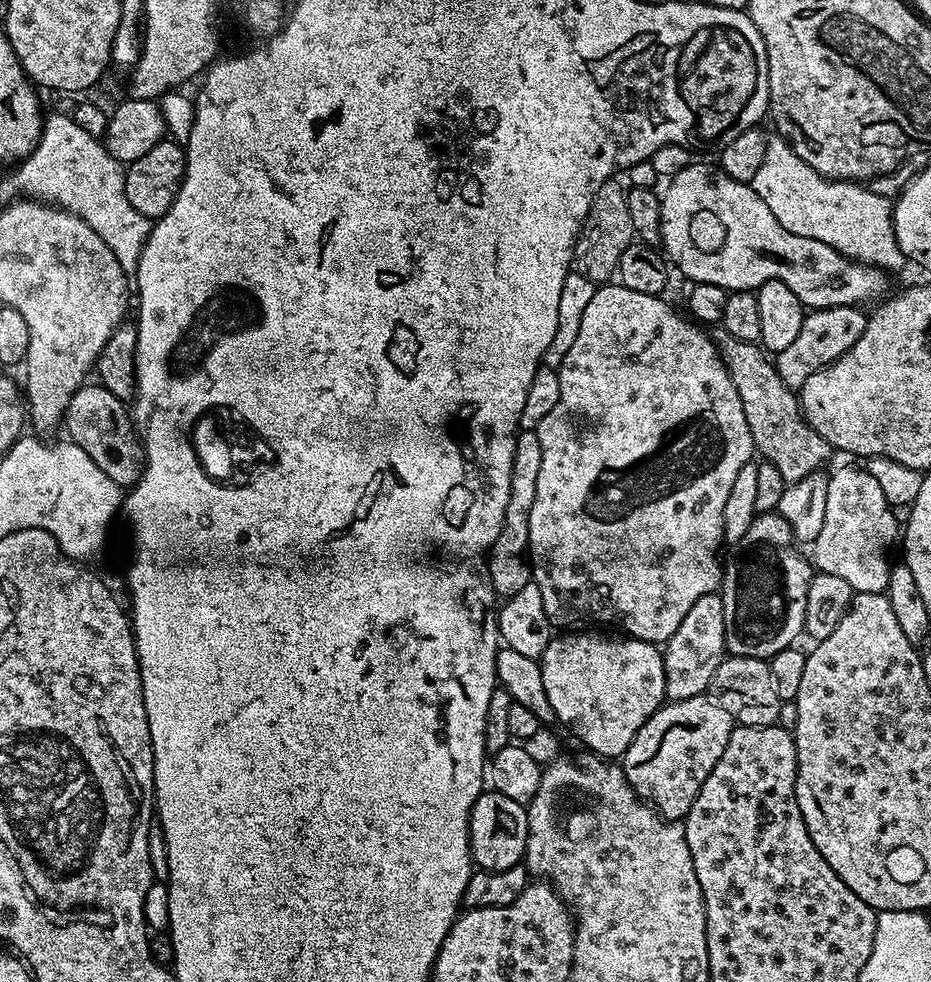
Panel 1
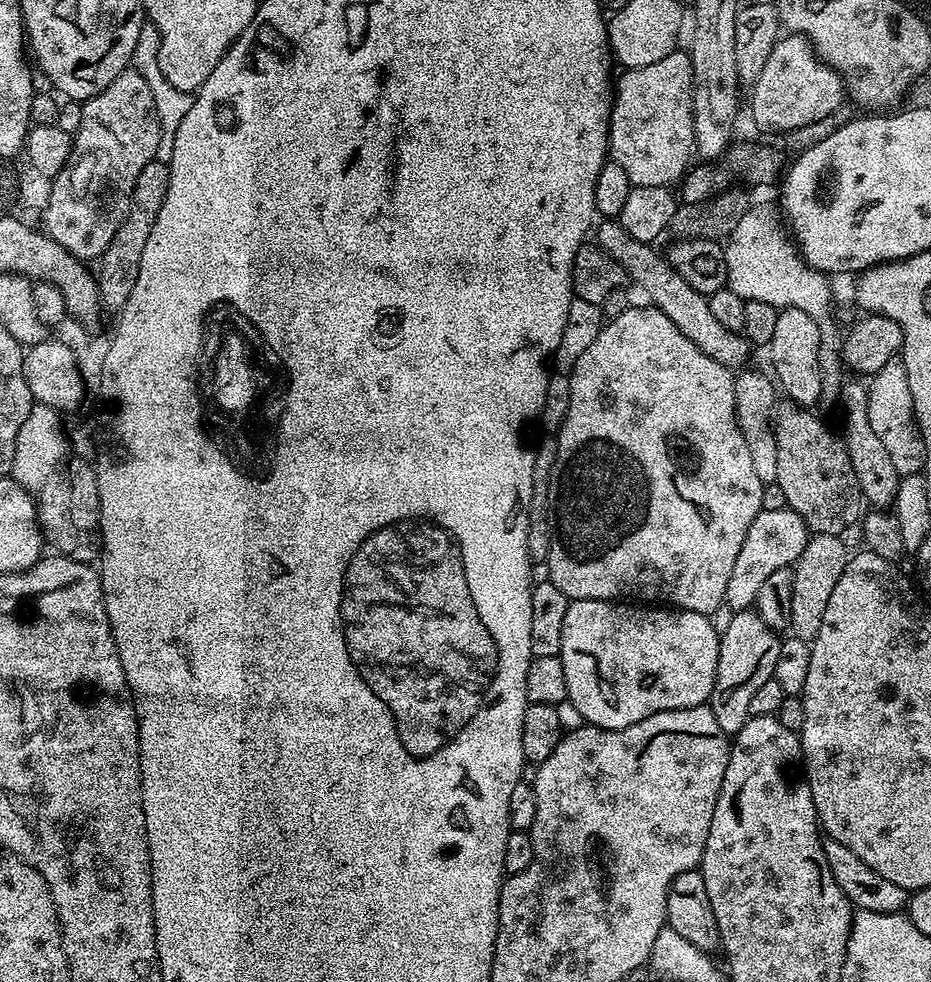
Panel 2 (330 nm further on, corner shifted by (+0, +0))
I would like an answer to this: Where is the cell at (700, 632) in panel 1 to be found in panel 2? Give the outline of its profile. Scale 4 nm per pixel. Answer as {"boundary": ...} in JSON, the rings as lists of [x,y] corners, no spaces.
{"boundary":[[[785,506],[782,510],[761,510],[754,522],[750,522],[750,530],[746,530],[746,542],[742,542],[742,550],[738,550],[734,571],[726,585],[724,604],[730,606],[732,612],[751,609],[756,603],[756,595],[762,587],[762,582],[766,582],[766,578],[770,578],[774,570],[795,565],[809,535],[810,531],[803,518],[791,508]]]}

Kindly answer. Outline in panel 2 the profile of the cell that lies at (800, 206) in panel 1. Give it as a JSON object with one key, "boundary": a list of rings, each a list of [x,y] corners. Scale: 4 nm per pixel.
{"boundary":[[[751,205],[741,221],[735,226],[724,244],[724,257],[727,266],[727,287],[738,294],[743,300],[767,302],[770,305],[781,308],[803,310],[814,319],[819,332],[818,364],[821,378],[820,399],[823,403],[837,401],[844,380],[842,374],[842,334],[834,324],[832,316],[832,284],[831,277],[824,272],[819,272],[809,267],[803,257],[798,256],[798,249],[785,230],[779,211],[772,205]]]}

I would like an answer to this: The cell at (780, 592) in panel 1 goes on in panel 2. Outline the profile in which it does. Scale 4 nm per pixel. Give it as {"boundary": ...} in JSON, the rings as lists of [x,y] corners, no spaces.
{"boundary":[[[755,610],[732,612],[729,617],[728,625],[720,632],[718,670],[710,707],[725,736],[732,738],[748,721],[750,698],[754,698],[757,690],[774,677],[774,662],[778,662],[781,637],[770,626],[766,626],[766,622],[762,622]]]}

